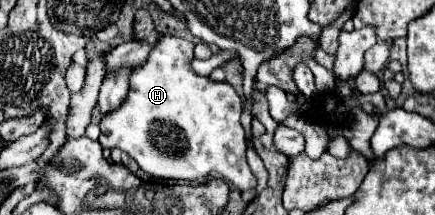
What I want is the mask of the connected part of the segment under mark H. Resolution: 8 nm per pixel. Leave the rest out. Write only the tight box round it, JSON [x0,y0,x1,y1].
[98,35,256,191]

